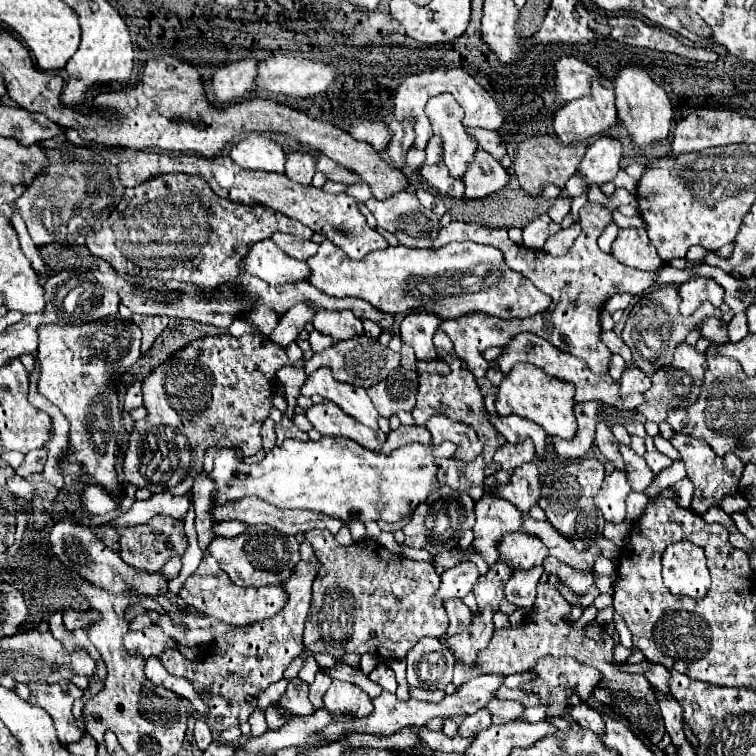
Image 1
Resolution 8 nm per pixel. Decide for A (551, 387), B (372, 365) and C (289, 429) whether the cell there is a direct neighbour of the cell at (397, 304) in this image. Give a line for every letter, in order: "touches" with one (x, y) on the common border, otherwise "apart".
A: apart
B: apart
C: apart

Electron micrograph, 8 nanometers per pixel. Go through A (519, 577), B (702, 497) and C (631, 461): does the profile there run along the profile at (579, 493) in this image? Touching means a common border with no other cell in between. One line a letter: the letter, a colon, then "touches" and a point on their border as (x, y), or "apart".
A: apart
B: apart
C: apart

